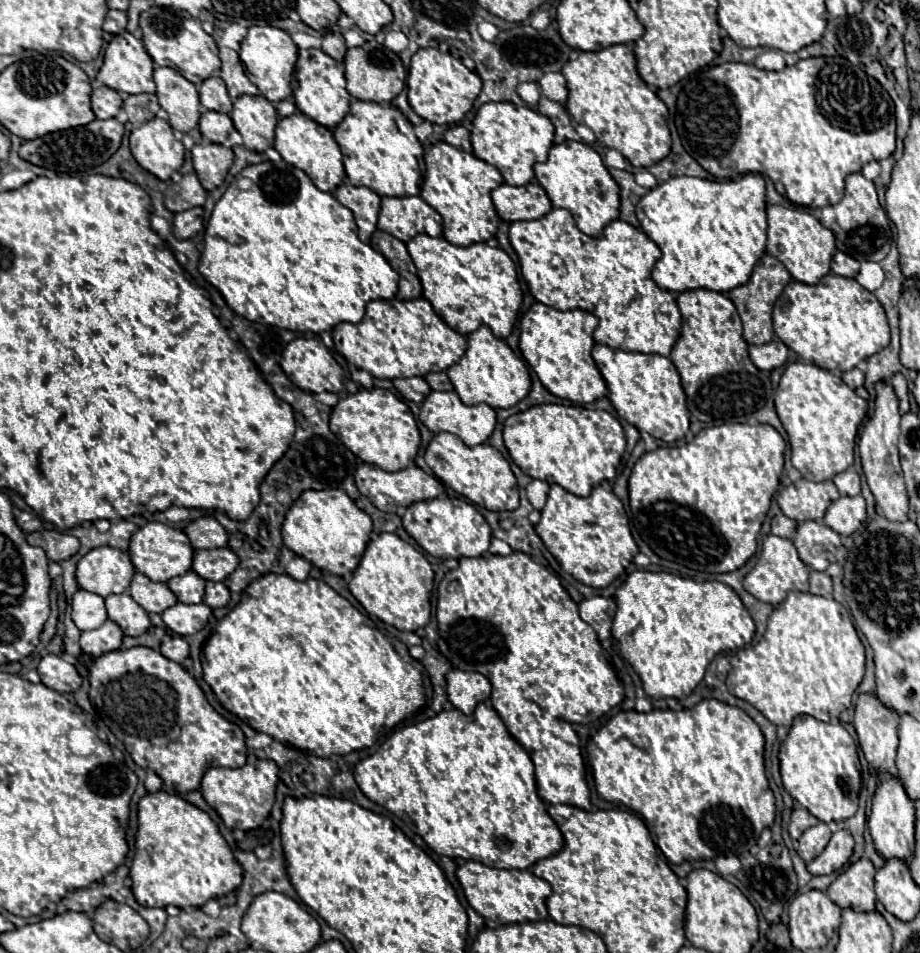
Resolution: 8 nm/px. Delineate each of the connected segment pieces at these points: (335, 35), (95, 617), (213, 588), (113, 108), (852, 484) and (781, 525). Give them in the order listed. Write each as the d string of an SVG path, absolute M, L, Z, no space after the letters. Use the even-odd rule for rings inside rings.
M328 30L324 36L322 36L322 50L332 56L334 60L342 62L344 60L344 52L346 52L346 42L344 42L344 36L342 32L338 30Z
M78 590L72 598L72 612L70 612L74 624L78 630L96 630L100 624L108 620L106 608L104 608L104 598L96 596L92 592Z
M206 582L206 594L204 594L204 604L210 608L222 608L230 600L228 586L224 582Z
M102 86L98 90L92 90L92 112L96 114L96 118L100 120L106 120L106 118L114 118L120 108L122 108L122 98L116 90L108 88L108 86Z
M846 470L846 472L836 474L832 478L832 482L836 484L836 488L842 496L858 496L860 494L860 476L854 470Z
M778 514L772 518L772 534L780 536L780 538L792 538L796 534L796 522L786 518L784 514Z

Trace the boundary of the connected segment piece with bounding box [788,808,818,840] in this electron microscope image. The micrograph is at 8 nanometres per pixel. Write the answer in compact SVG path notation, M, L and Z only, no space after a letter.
M796 808L792 812L790 824L788 824L788 832L790 832L792 840L796 840L804 830L808 830L810 826L816 826L816 824L818 824L818 818L814 818L806 808Z

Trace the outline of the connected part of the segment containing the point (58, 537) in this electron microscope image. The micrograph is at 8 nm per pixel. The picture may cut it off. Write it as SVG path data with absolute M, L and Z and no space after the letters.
M56 530L30 532L26 536L26 540L28 540L28 544L42 548L46 552L48 560L54 560L54 562L62 562L62 560L74 556L80 548L80 542L74 536L62 534L62 532L56 532Z

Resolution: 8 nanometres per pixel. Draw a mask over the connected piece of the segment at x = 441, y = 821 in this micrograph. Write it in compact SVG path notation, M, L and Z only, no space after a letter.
M478 704L476 710L466 716L462 714L460 710L452 708L452 710L442 710L440 714L420 722L420 724L414 724L414 726L406 726L406 728L398 728L382 746L376 754L368 756L366 760L358 762L356 768L354 768L354 778L356 778L356 784L360 786L360 790L376 804L384 806L386 810L390 810L392 814L406 814L410 816L410 820L416 824L418 828L418 834L424 838L424 842L436 852L436 854L444 854L444 856L450 856L450 858L464 858L464 860L476 860L476 862L482 862L486 866L496 866L496 868L530 868L534 862L542 860L542 858L548 858L556 852L560 852L560 848L564 846L564 840L562 840L562 834L556 826L556 822L548 816L546 812L546 804L540 800L540 796L536 794L536 780L534 780L534 764L528 756L528 752L508 734L508 730L504 728L504 722L500 720L500 716L496 716L496 710L492 706L486 706L486 704Z

